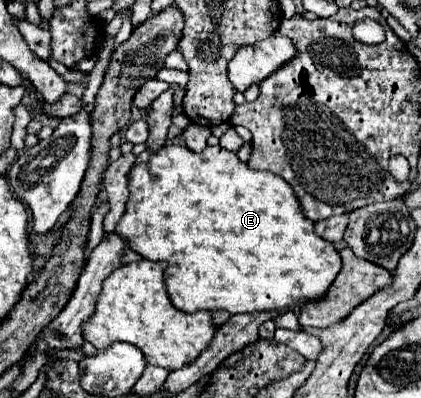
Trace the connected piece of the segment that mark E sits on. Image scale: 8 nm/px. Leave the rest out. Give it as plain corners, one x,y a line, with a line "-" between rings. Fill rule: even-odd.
165,145
165,147
161,147
161,151
153,153
147,163
141,163
131,171
129,191
131,191
131,195
129,195
129,201
127,201
127,211
121,217
121,221
117,223
115,231
123,239
127,239
127,243
133,251
143,255
145,259
165,263
165,271
167,271
165,283
167,283
171,303
183,313
197,313
197,311
203,311
203,309
211,309
211,311
225,309
229,313
253,313
253,311
279,311
279,313
283,313
289,307
301,307
305,303
319,303
327,295
337,273
341,271
339,251
335,249
335,245
331,241
325,241
323,237
319,237
315,233
315,223
305,217
301,201
297,199
297,195
293,193
289,183
285,183
285,179
281,179
279,175
273,175
271,171
251,169
235,153
231,153
231,151
227,151
219,145
217,147
205,147
201,153
189,151
185,145

